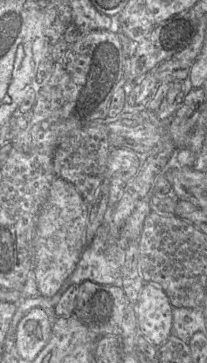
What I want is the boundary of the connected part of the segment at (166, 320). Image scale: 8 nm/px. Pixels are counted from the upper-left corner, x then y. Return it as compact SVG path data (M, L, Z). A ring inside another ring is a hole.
M145 282L136 303L137 323L142 334L157 347L172 334L173 306L160 285Z

